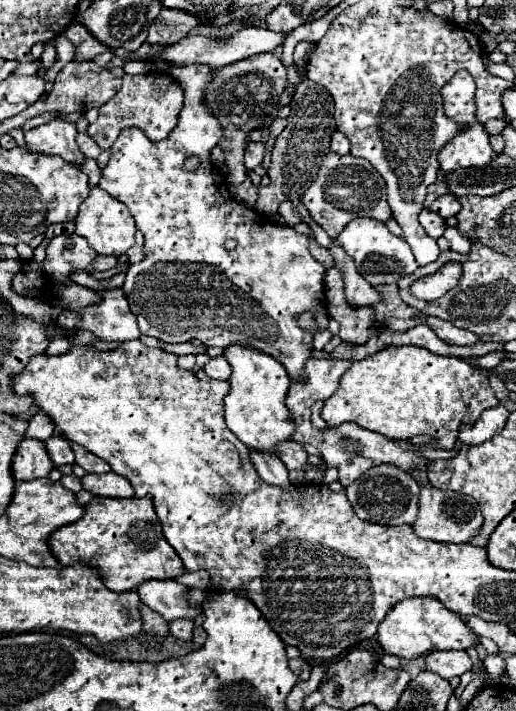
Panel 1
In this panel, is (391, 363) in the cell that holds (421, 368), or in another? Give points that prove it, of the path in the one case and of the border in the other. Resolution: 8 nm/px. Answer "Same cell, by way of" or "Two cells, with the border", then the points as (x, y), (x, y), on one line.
Same cell, by way of (397, 359)

